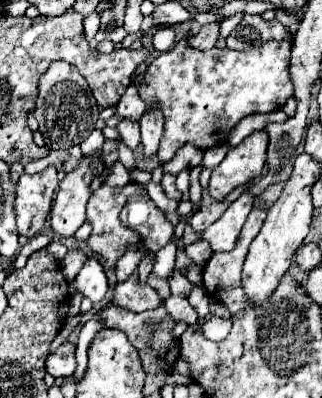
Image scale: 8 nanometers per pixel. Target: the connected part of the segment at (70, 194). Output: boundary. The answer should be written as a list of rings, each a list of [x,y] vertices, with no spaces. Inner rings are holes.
[[[85,155],[79,165],[67,173],[57,191],[57,199],[51,209],[51,227],[61,237],[71,237],[85,223],[85,207],[91,197],[91,181],[97,169],[91,167],[93,155]]]

